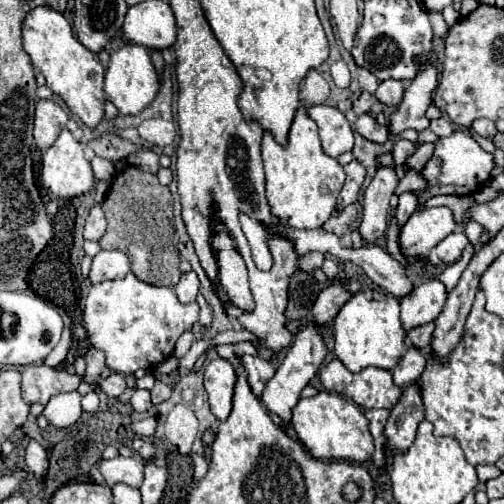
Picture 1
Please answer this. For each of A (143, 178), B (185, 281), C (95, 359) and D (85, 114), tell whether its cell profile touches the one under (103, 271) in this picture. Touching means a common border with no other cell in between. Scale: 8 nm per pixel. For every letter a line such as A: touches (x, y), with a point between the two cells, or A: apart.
A: touches (121, 252)
B: apart
C: apart
D: apart

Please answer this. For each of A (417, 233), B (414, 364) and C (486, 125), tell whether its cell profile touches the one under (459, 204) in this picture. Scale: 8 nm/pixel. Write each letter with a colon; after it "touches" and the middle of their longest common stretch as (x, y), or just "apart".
A: touches (447, 208)
B: apart
C: apart

